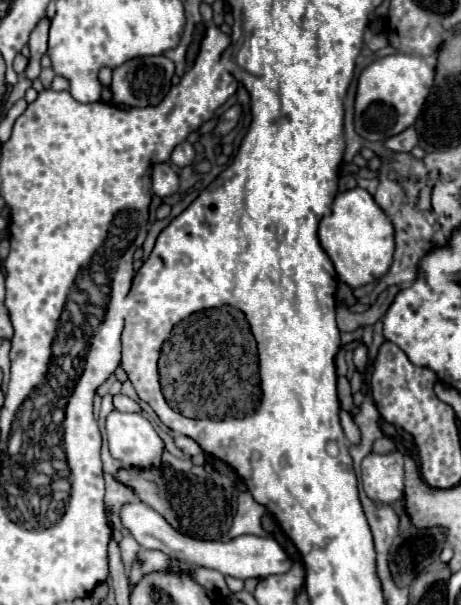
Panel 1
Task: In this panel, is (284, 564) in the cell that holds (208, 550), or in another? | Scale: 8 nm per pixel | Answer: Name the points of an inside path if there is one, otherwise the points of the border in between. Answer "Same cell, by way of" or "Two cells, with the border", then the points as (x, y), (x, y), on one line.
Same cell, by way of (264, 567), (284, 566)

